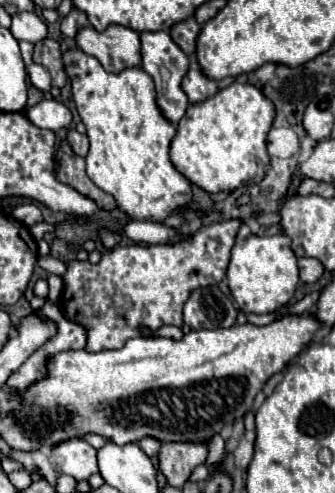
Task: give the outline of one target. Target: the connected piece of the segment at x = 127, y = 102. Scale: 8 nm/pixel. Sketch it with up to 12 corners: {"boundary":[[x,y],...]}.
{"boundary":[[64,51],[88,177],[128,219],[188,205],[140,67]]}

